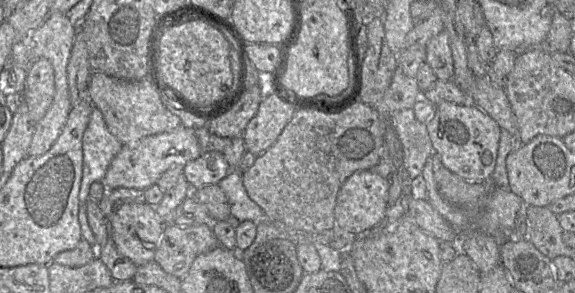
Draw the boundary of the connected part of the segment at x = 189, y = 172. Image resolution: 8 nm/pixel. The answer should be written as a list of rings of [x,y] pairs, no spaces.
[[[209,151],[182,169],[182,178],[193,190],[220,183],[231,175],[231,167],[219,151]]]

